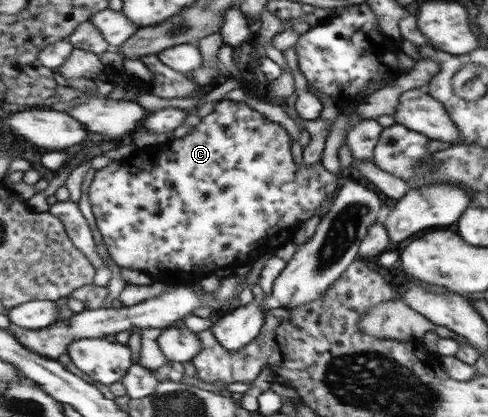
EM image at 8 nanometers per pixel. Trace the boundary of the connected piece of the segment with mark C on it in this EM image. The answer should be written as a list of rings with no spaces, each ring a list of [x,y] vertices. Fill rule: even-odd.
[[[230,99],[220,100],[212,113],[202,119],[195,129],[182,139],[174,139],[170,142],[172,154],[160,154],[158,146],[142,148],[129,158],[112,163],[100,169],[90,186],[90,201],[97,219],[99,230],[102,232],[104,244],[110,251],[112,258],[120,267],[139,270],[148,274],[154,283],[162,283],[175,288],[186,284],[199,283],[202,278],[210,276],[214,270],[226,268],[230,264],[234,266],[246,266],[254,264],[266,254],[277,253],[287,245],[294,243],[296,231],[304,222],[310,220],[316,212],[316,208],[338,188],[338,178],[328,170],[320,170],[320,186],[312,186],[312,165],[303,165],[294,158],[294,141],[288,134],[288,130],[278,122],[269,120],[266,114],[252,108],[249,102],[234,101]]]

